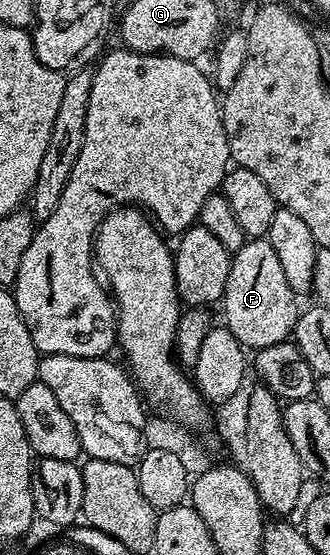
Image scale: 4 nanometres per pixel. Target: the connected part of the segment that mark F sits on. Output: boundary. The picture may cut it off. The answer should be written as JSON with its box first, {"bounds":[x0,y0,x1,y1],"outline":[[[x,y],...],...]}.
{"bounds":[223,237,298,352],"outline":[[[268,237],[248,239],[243,248],[232,251],[223,299],[223,325],[242,346],[256,352],[271,344],[286,341],[297,323],[297,302],[298,295],[293,293],[291,284],[287,284],[279,256],[275,256],[275,248],[271,248]]]}

